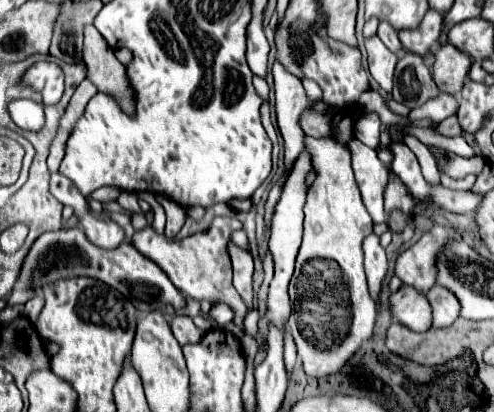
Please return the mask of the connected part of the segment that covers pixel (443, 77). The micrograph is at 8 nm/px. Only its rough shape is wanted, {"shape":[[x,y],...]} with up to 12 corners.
{"shape":[[453,47],[435,51],[433,79],[459,95],[473,59]]}

